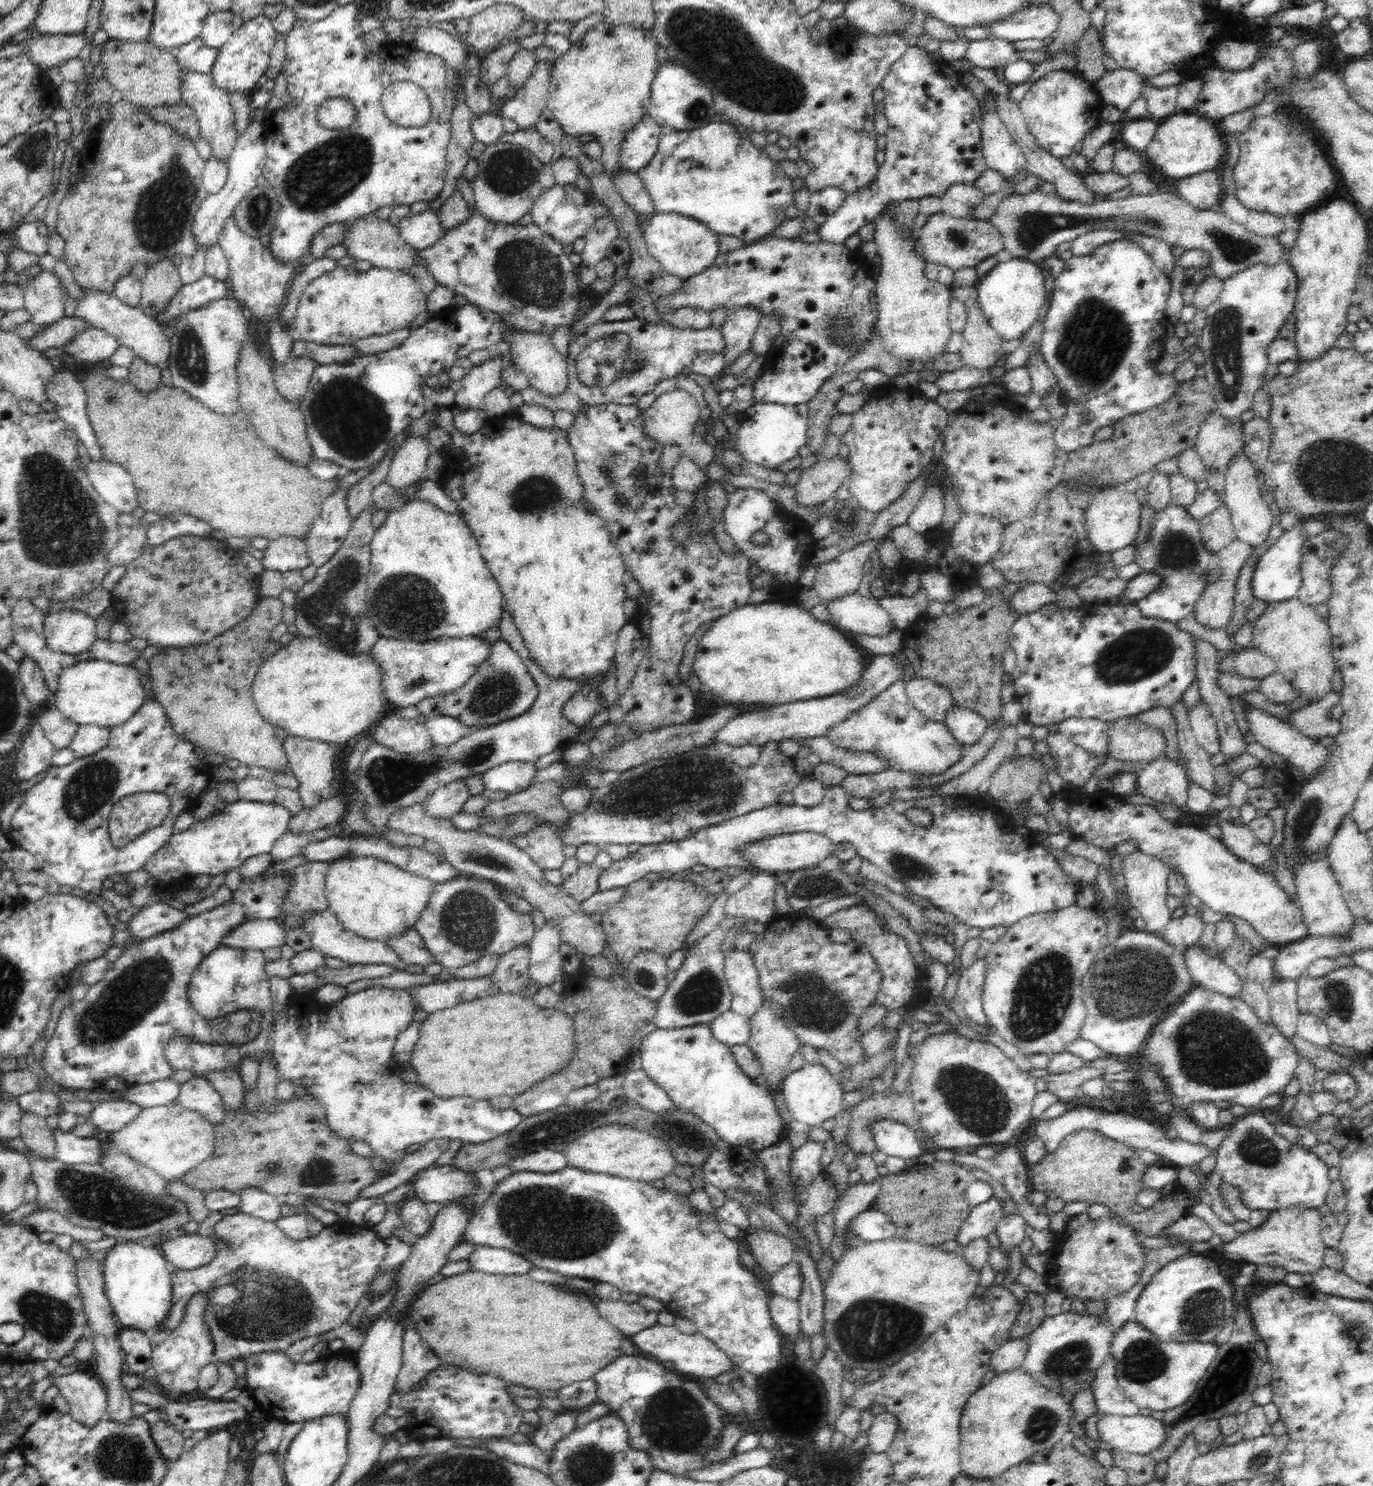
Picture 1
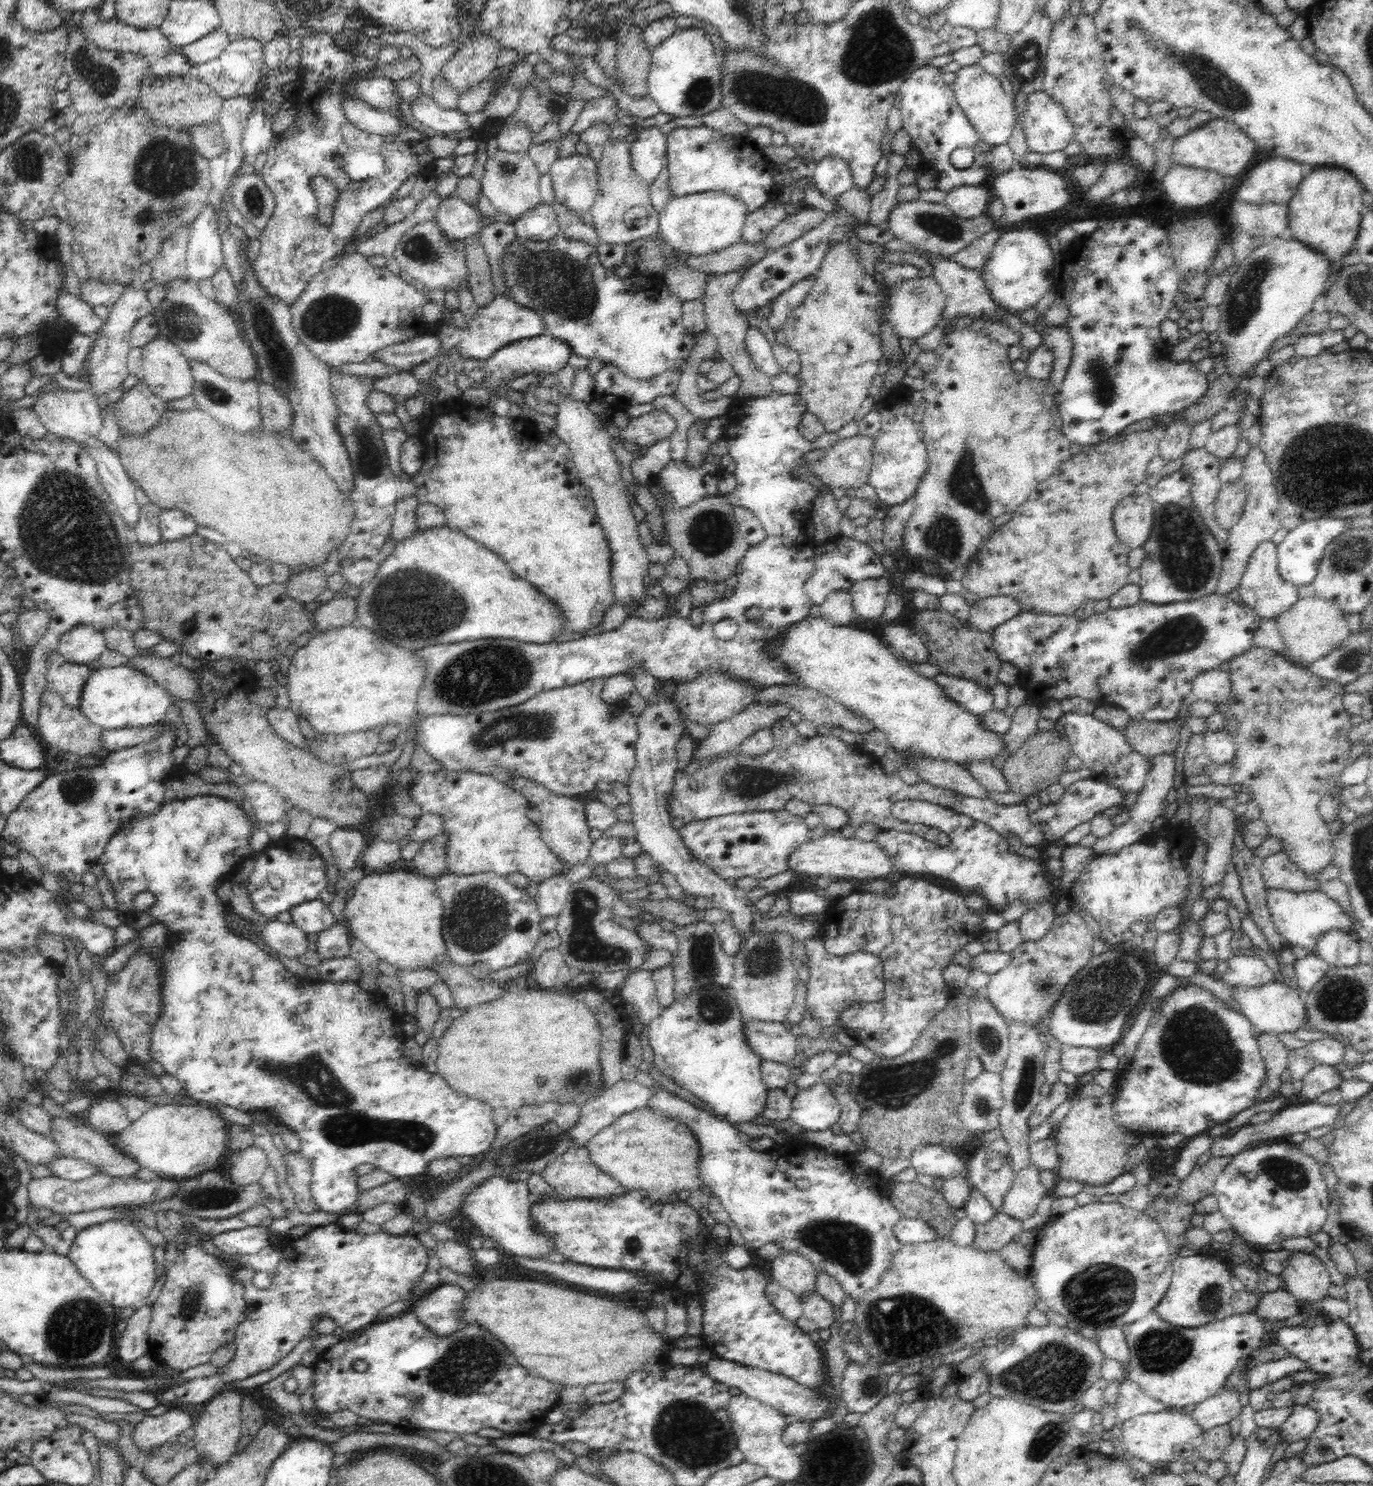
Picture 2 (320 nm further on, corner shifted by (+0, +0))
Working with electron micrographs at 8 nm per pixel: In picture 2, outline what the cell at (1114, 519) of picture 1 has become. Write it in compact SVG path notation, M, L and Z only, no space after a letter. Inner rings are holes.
M1147 493L1124 497L1113 512L1114 529L1120 542L1130 549L1142 547L1152 533L1154 514L1153 502Z

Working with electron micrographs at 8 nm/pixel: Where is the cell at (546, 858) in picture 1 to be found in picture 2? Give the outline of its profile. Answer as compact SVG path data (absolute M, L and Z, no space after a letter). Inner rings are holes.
M442 769L431 773L419 771L410 792L422 813L437 814L443 820L441 832L448 835L447 872L460 876L496 873L505 877L519 872L537 883L561 874L564 863L542 840L538 825L526 817L529 802L520 792L478 772Z

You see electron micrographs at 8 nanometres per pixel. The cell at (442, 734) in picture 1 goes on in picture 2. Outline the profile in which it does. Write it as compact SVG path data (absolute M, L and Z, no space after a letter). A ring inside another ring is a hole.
M605 677L591 678L578 684L572 684L565 686L564 688L555 688L549 691L540 692L539 695L533 696L528 700L525 700L522 704L517 704L513 707L501 708L498 711L477 713L467 716L453 716L453 715L433 715L424 717L421 724L420 746L433 760L438 761L440 766L443 766L447 771L470 771L478 772L482 775L491 775L500 781L504 785L510 785L511 781L515 779L528 779L532 783L536 783L543 788L546 788L550 793L558 796L576 797L581 798L584 794L594 794L596 784L604 781L606 783L620 783L627 785L632 775L632 770L636 766L636 742L639 738L638 722L637 718L628 718L628 720L612 720L614 718L614 708L612 706L606 706L606 703L602 701L602 688L604 688Z

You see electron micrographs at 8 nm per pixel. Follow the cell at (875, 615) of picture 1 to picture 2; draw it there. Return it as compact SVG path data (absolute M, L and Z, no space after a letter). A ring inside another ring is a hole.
M892 624L882 628L882 636L887 642L887 646L893 646L900 656L909 662L924 664L929 662L928 647L924 641L911 629L900 624Z

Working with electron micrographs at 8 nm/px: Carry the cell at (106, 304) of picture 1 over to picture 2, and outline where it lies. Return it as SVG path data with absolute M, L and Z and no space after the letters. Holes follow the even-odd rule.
M157 335L142 346L143 382L162 400L170 402L190 396L194 378L189 360L173 342Z

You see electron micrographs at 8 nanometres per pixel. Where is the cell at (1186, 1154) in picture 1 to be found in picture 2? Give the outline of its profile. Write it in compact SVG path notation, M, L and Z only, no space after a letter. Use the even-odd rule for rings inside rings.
M1308 1101L1302 1105L1289 1106L1274 1113L1274 1116L1267 1122L1258 1124L1248 1123L1238 1127L1232 1132L1228 1132L1226 1135L1224 1135L1224 1137L1212 1144L1210 1148L1211 1154L1214 1157L1228 1155L1234 1156L1236 1153L1248 1149L1250 1143L1262 1144L1268 1142L1277 1142L1283 1139L1287 1140L1291 1134L1296 1134L1296 1132L1305 1132L1309 1134L1313 1128L1332 1125L1336 1118L1338 1118L1340 1106L1341 1103L1326 1106L1322 1103L1318 1103L1318 1101Z

